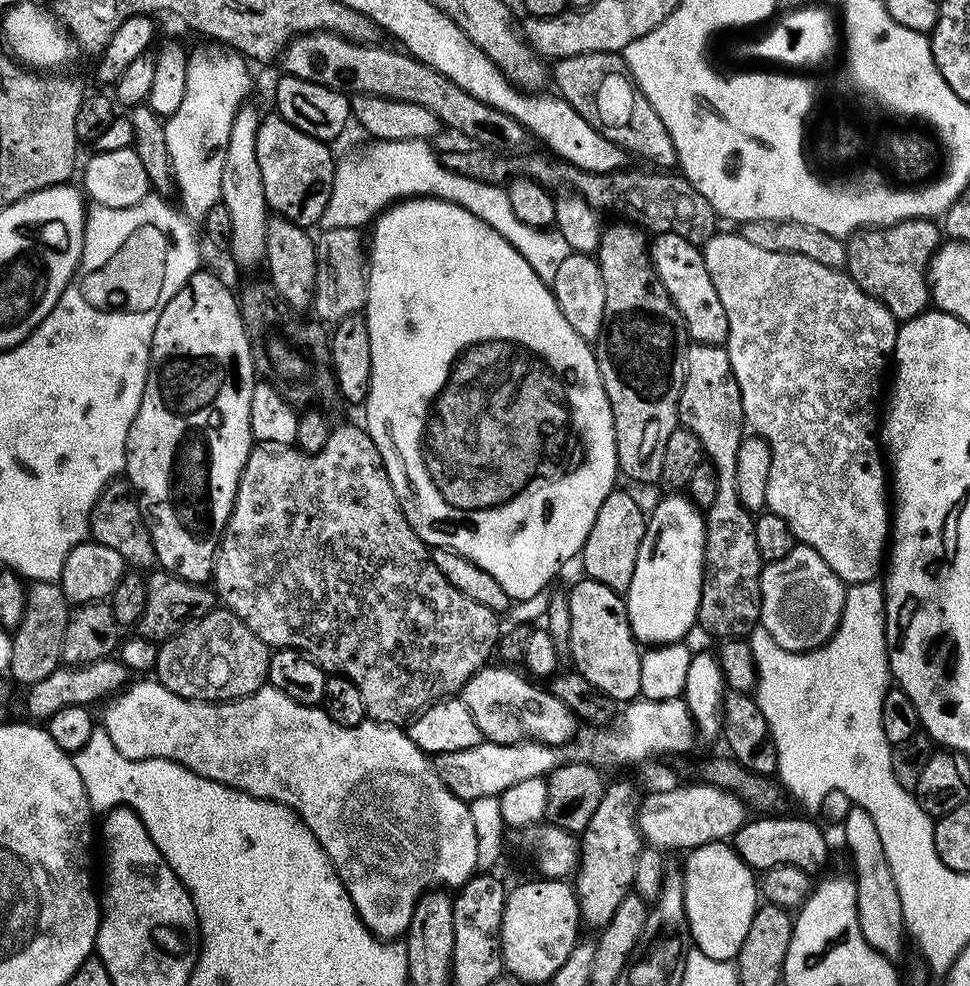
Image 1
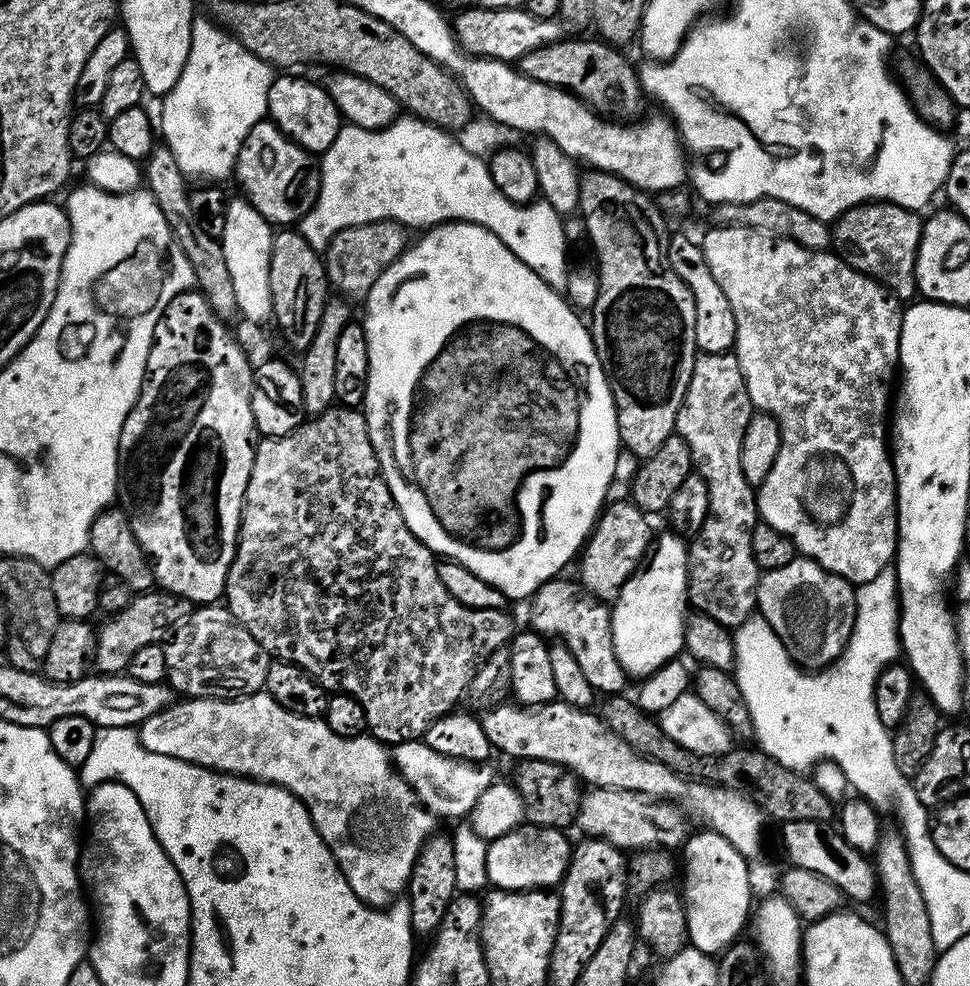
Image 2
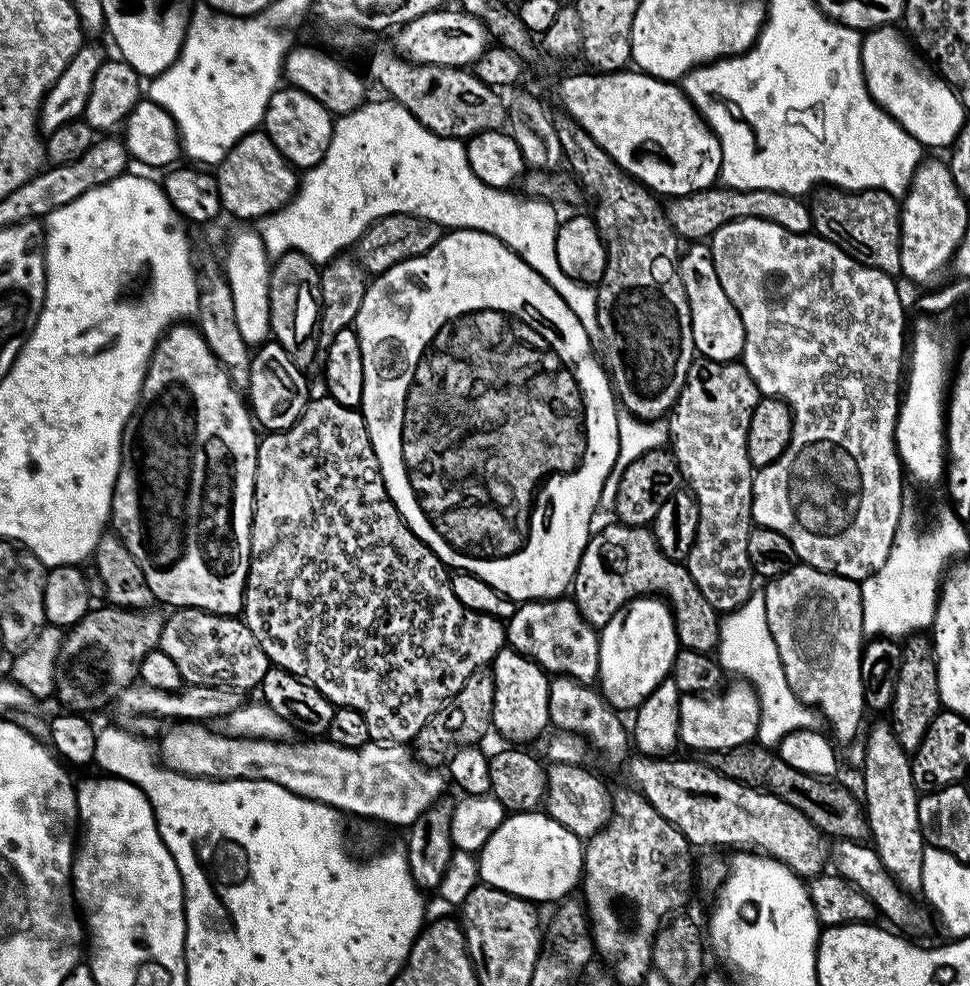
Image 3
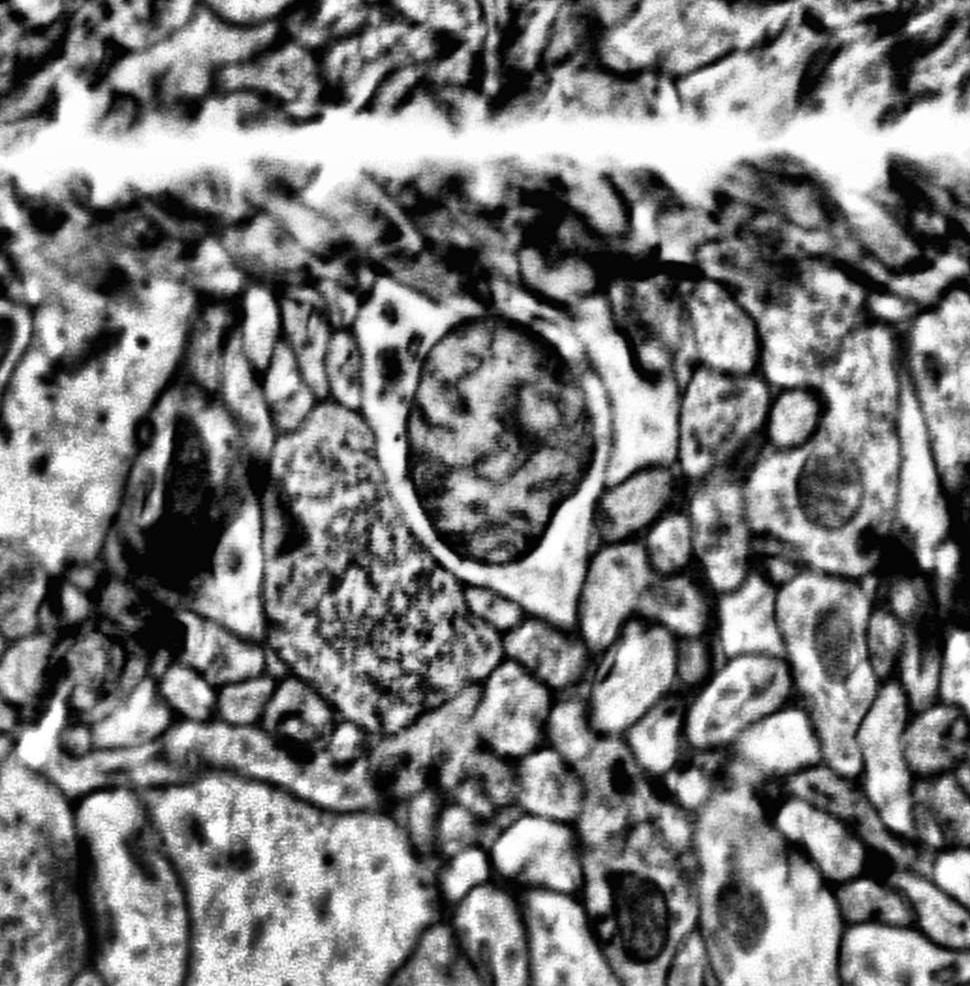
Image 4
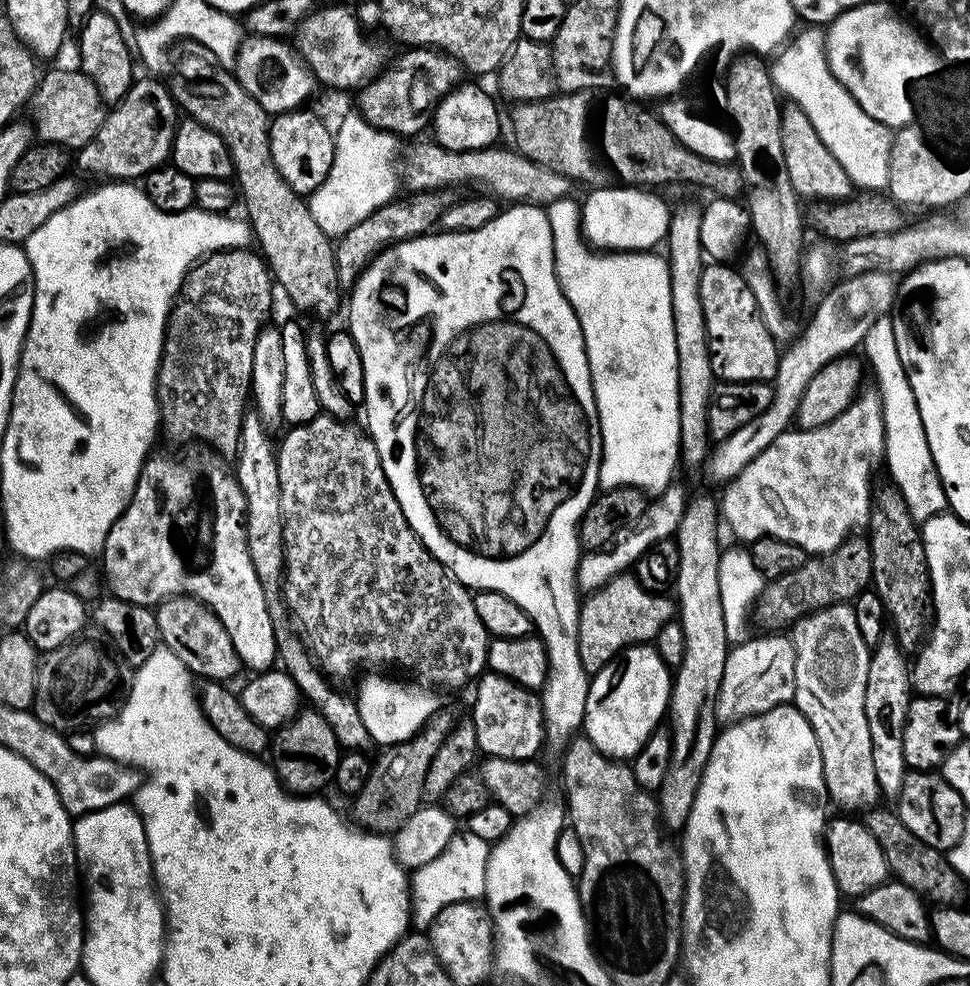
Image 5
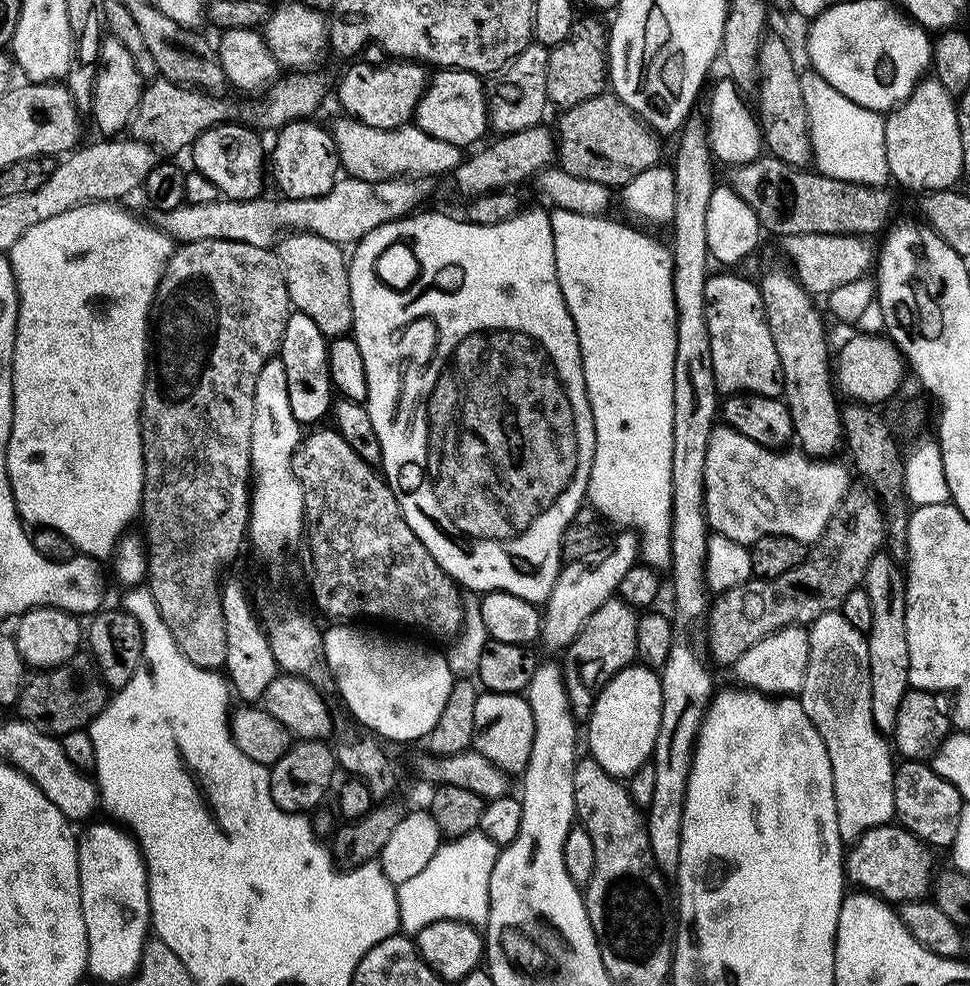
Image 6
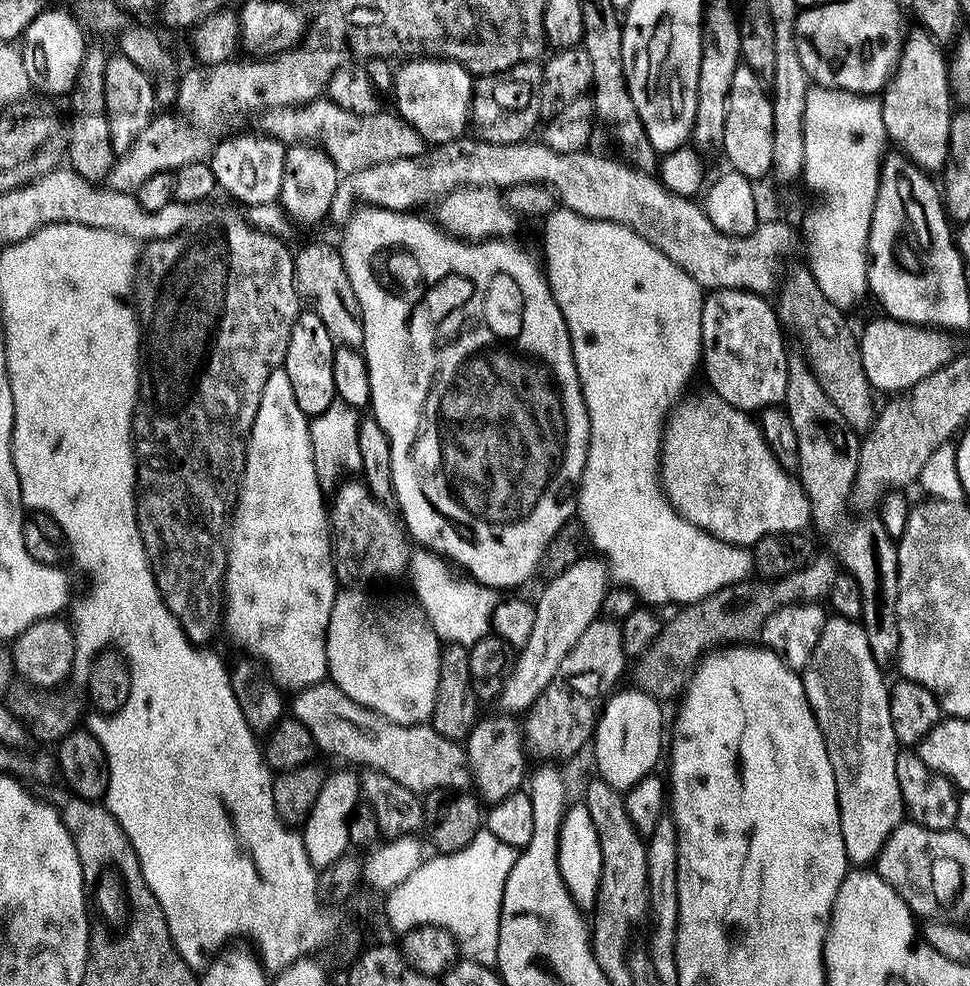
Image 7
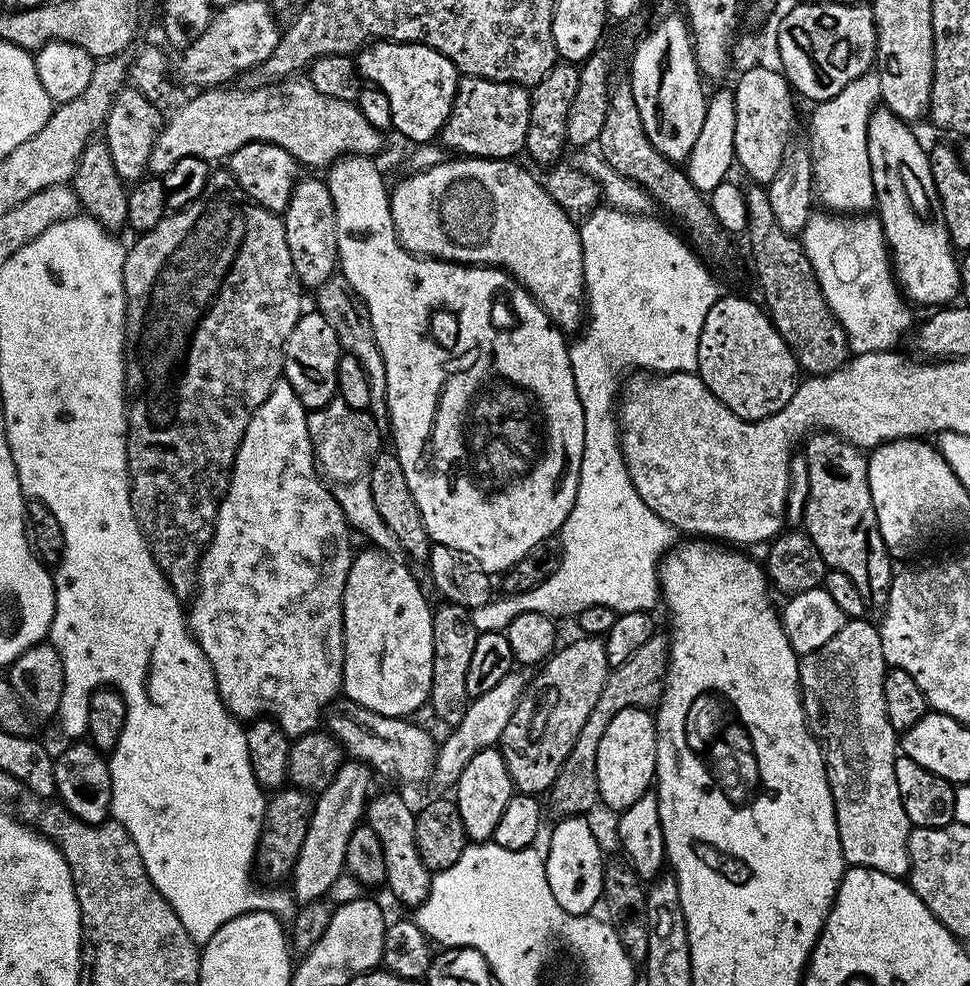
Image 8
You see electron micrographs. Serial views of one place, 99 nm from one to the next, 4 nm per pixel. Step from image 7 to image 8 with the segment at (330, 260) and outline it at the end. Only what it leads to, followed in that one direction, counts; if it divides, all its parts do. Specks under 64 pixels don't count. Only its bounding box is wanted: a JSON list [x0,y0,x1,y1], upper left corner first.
[315,274,388,426]

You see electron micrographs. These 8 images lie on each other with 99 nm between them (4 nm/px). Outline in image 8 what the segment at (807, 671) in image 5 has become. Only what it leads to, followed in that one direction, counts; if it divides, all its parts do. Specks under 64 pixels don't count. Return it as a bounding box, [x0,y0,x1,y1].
[818,618,914,878]

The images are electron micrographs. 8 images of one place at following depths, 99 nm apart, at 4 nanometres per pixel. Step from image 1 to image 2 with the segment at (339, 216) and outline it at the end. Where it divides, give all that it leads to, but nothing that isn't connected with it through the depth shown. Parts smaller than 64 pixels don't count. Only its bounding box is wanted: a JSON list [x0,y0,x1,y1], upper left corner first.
[356,114,570,290]

